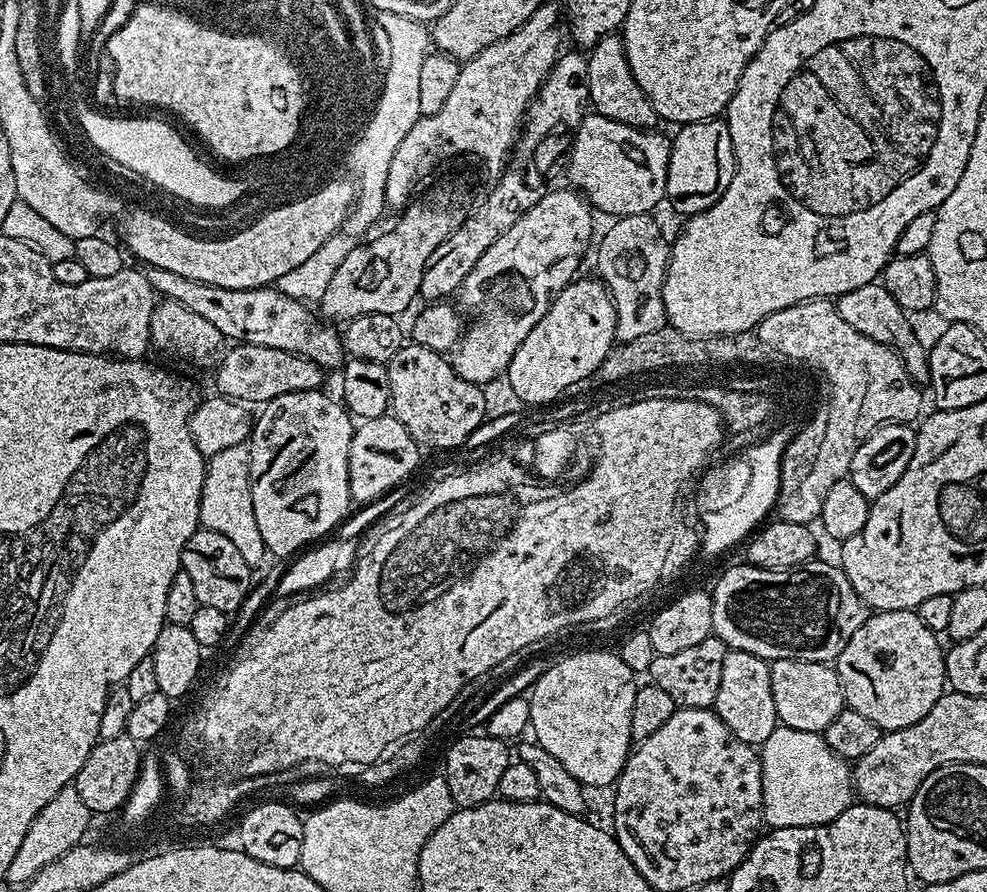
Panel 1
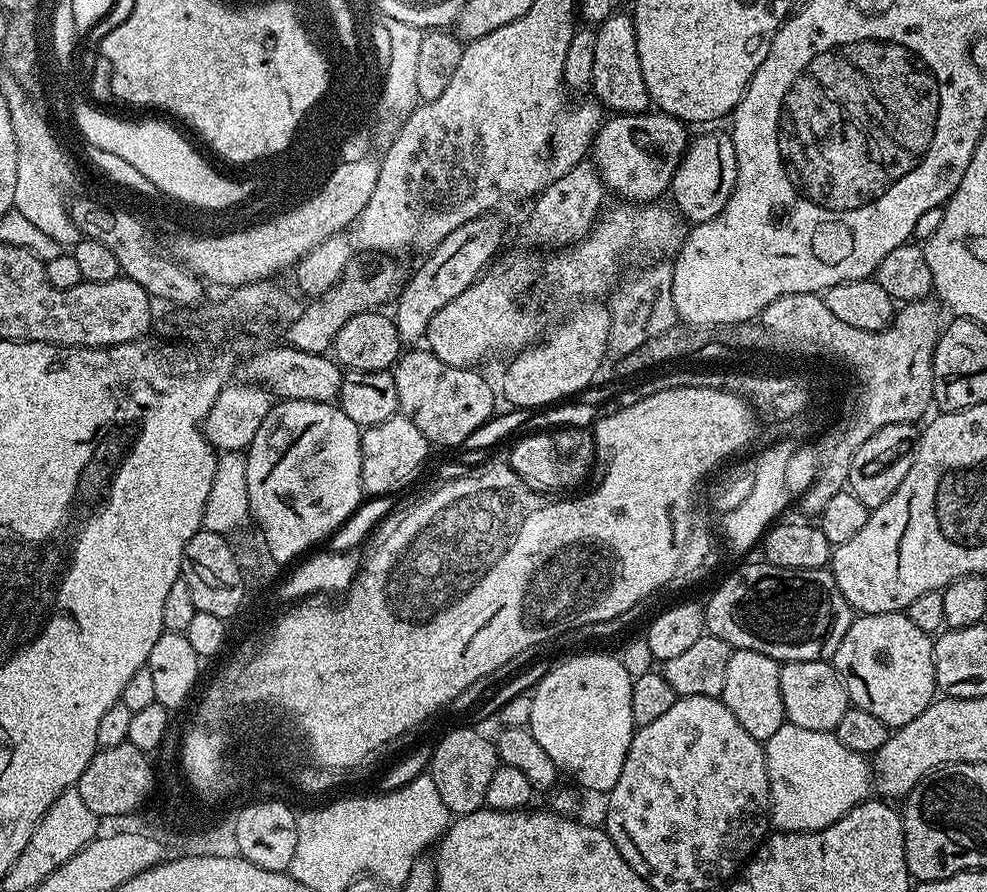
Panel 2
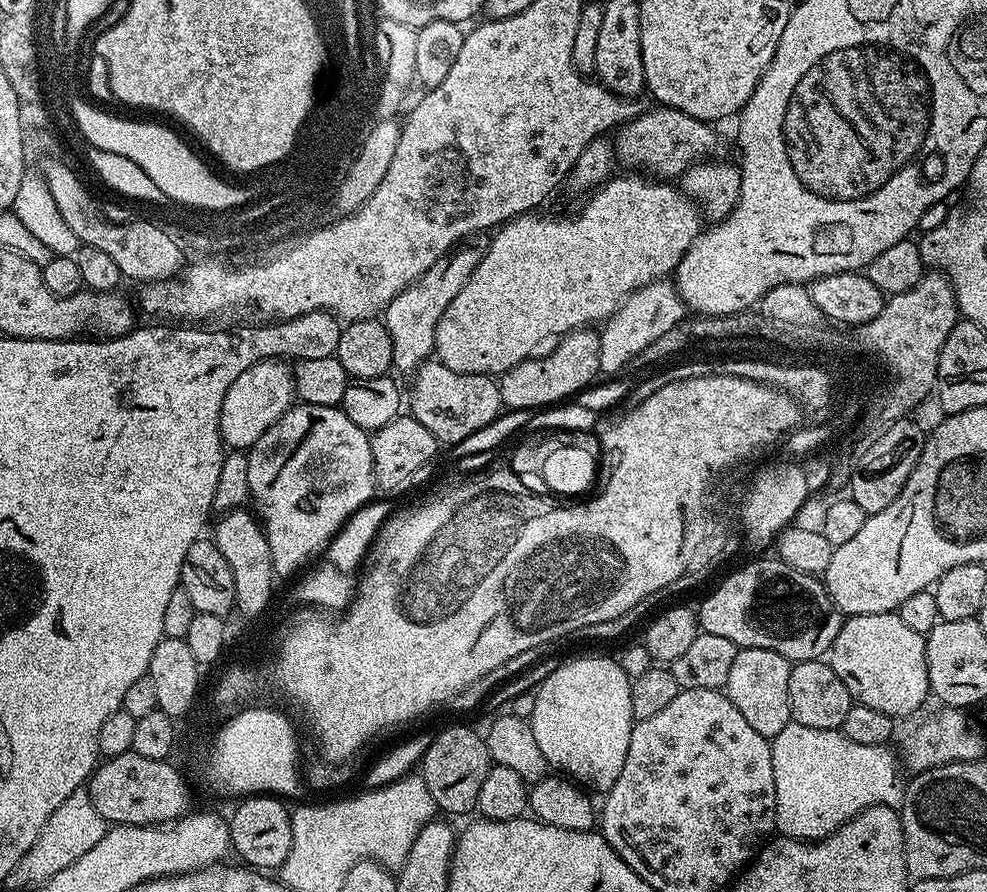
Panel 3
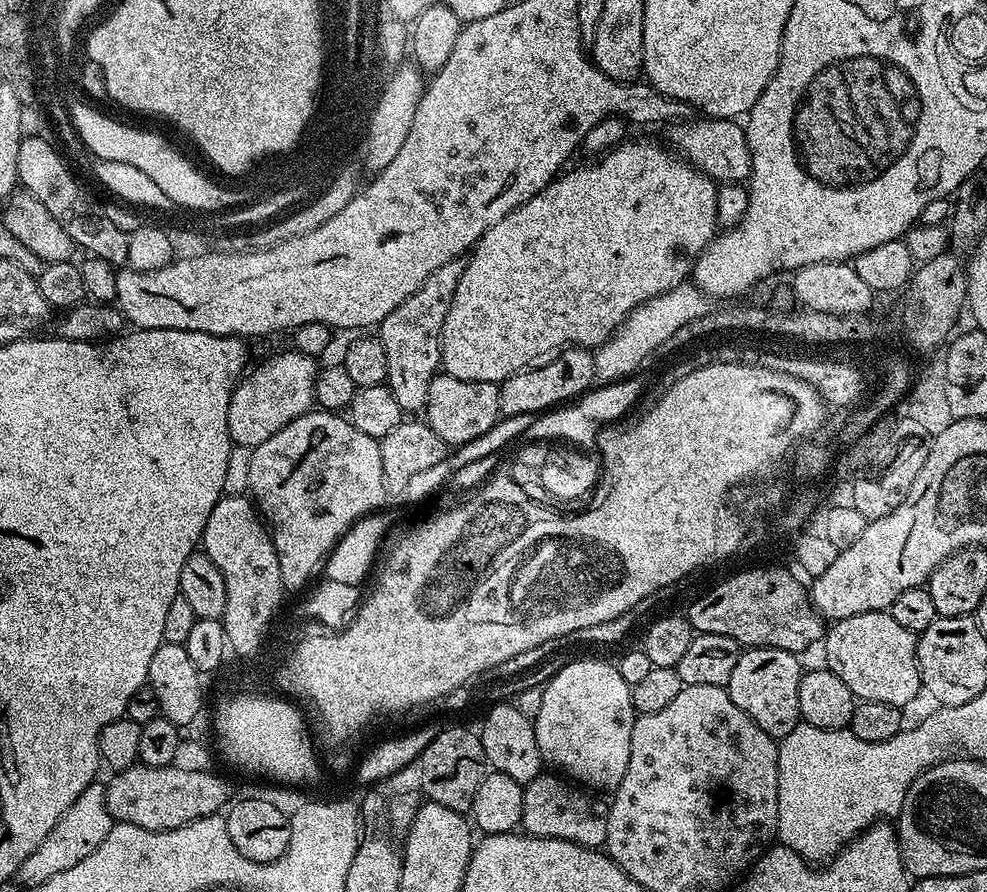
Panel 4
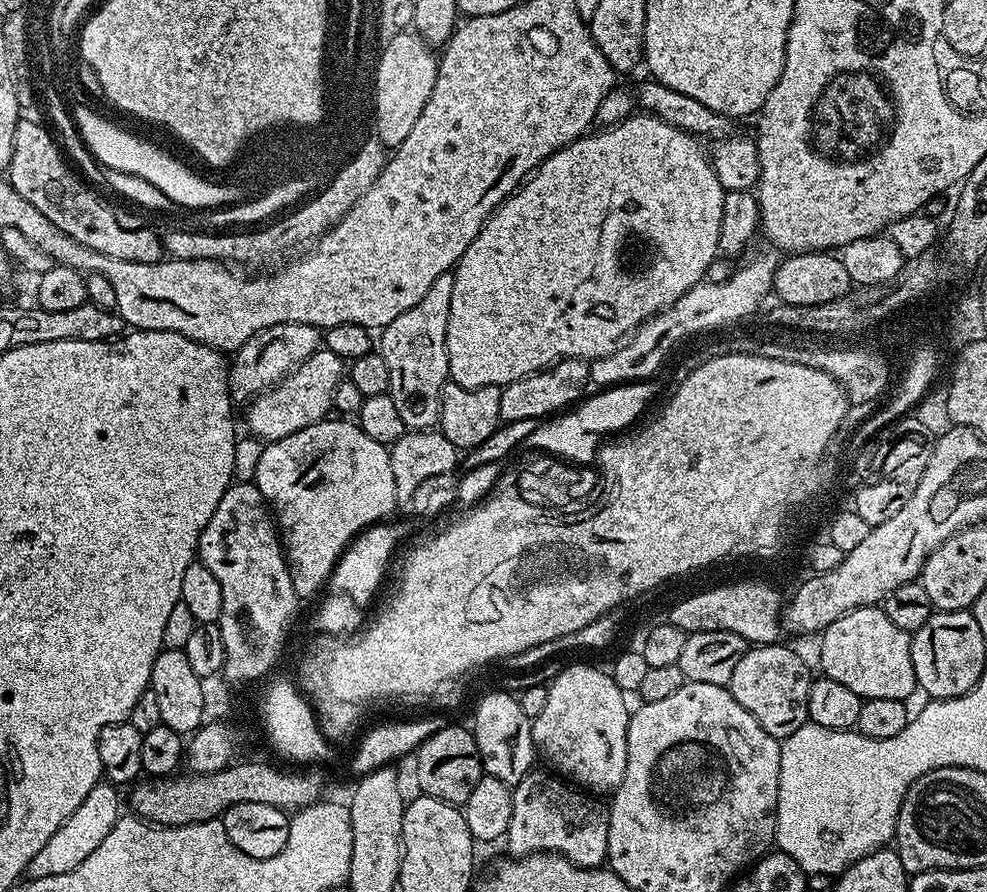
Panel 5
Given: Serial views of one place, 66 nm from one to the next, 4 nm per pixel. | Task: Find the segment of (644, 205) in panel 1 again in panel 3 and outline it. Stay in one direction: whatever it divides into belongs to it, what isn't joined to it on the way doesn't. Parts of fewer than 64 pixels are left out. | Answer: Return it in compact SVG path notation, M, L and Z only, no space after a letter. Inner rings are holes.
M663 106L653 109L653 112L652 109L645 110L641 116L635 116L615 133L614 156L619 163L621 160L632 167L629 169L656 178L680 178L693 164L715 157L712 155L720 148L720 136L711 123L690 118L690 114L682 114L682 110Z

